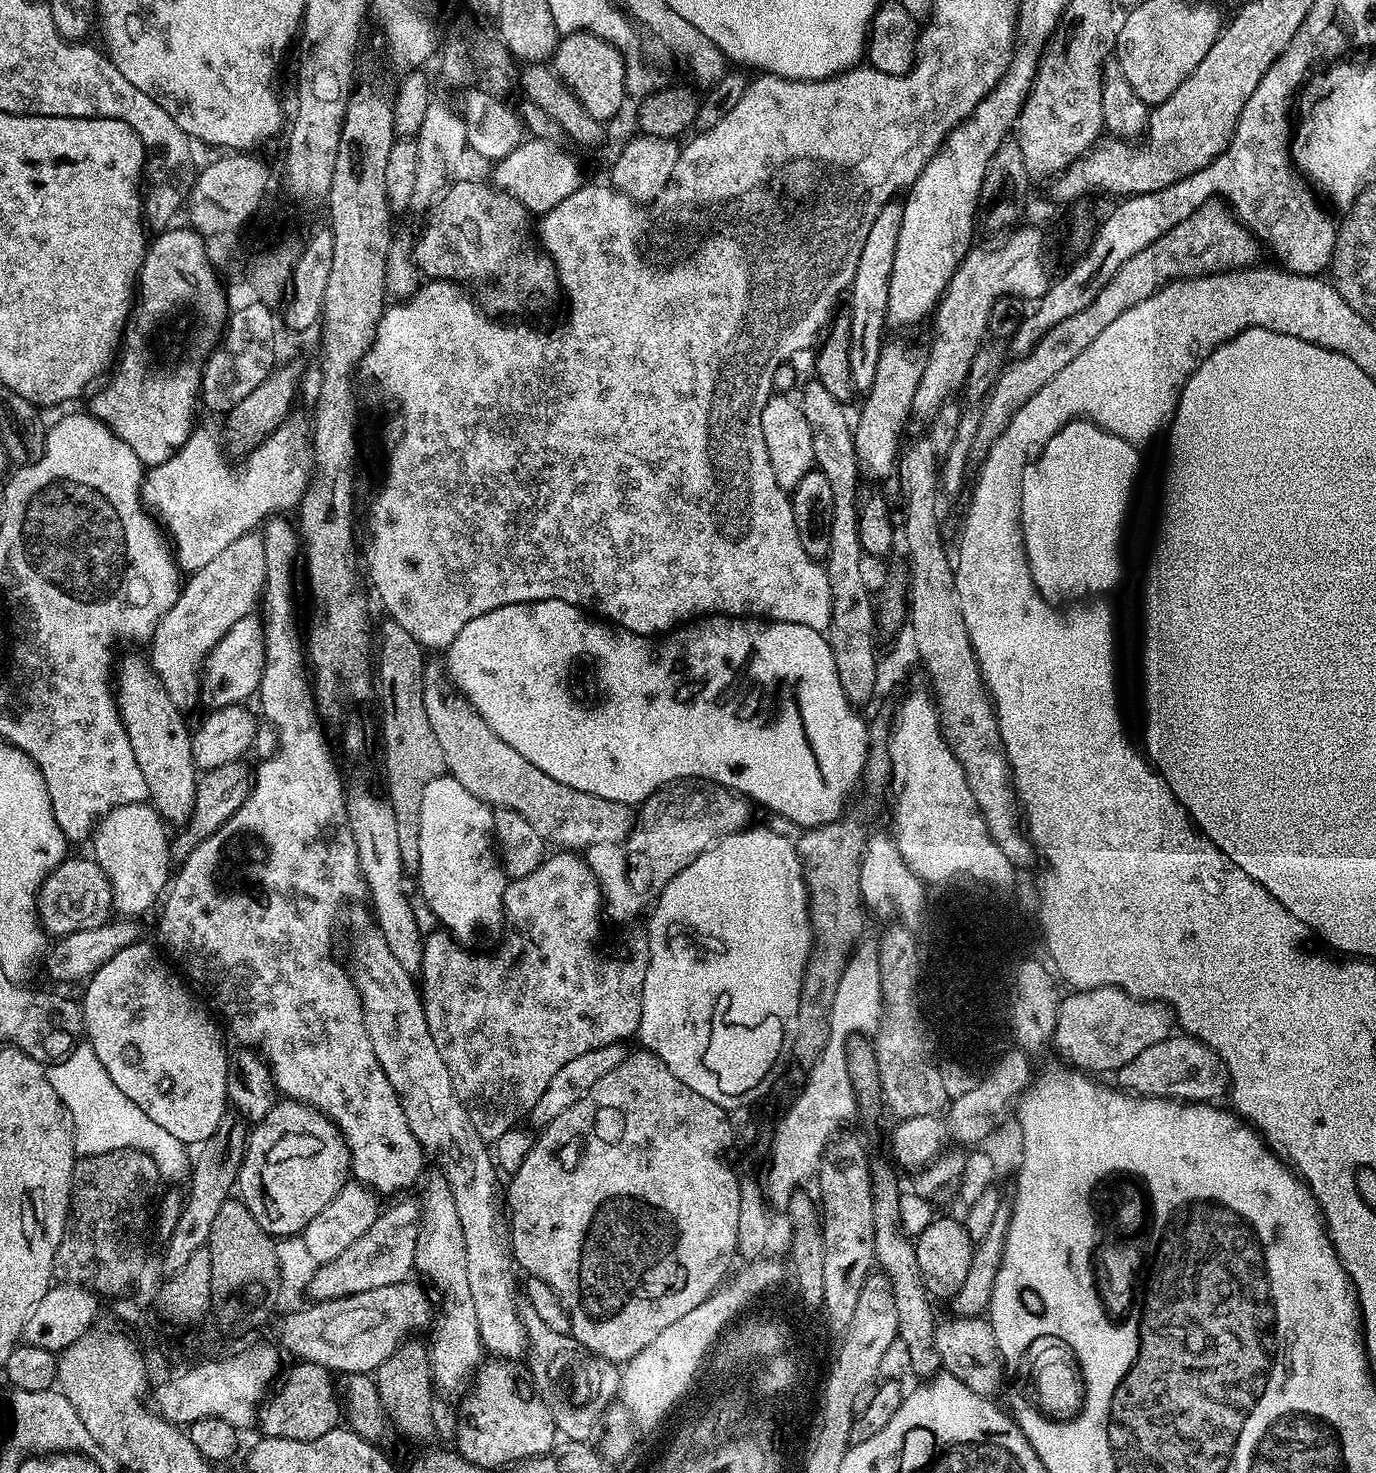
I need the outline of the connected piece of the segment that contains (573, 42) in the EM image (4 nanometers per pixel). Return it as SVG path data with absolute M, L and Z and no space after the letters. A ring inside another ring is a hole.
M570 32L557 43L550 57L551 67L564 85L572 90L582 106L596 120L608 122L620 112L626 101L624 86L624 55L614 45L598 38L593 32Z

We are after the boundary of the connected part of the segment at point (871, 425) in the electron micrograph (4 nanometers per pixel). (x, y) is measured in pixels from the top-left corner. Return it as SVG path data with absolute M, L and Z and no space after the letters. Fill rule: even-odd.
M889 339L880 351L878 370L876 371L876 383L870 389L872 401L868 404L868 412L860 416L860 421L854 424L854 439L856 442L857 458L863 471L872 476L888 476L897 471L898 457L902 452L900 444L900 431L908 424L908 416L913 413L912 403L914 394L918 391L918 384L922 382L922 372L926 370L928 357L925 349L920 349L916 344L903 344L900 340Z

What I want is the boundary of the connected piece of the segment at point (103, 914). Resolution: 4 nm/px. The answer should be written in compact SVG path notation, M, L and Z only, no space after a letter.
M64 859L49 876L44 878L38 897L38 915L45 933L59 938L69 936L78 930L90 930L94 926L109 923L114 905L112 903L112 887L108 875L100 869L95 859Z

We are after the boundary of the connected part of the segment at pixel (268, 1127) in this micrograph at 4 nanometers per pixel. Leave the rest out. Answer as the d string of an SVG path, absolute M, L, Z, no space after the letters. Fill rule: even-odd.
M287 1098L276 1102L273 1108L269 1110L269 1113L259 1120L253 1128L247 1133L247 1148L244 1151L244 1161L241 1162L240 1166L238 1181L239 1199L244 1201L244 1205L250 1210L250 1214L254 1214L254 1219L258 1222L258 1226L262 1226L262 1230L266 1230L272 1237L283 1238L303 1233L304 1227L314 1218L318 1218L318 1214L323 1208L330 1206L334 1194L338 1194L338 1190L342 1190L342 1186L349 1183L352 1155L348 1153L348 1144L344 1140L344 1135L336 1127L336 1123L328 1119L317 1108L312 1108L308 1104L300 1104L297 1100Z

